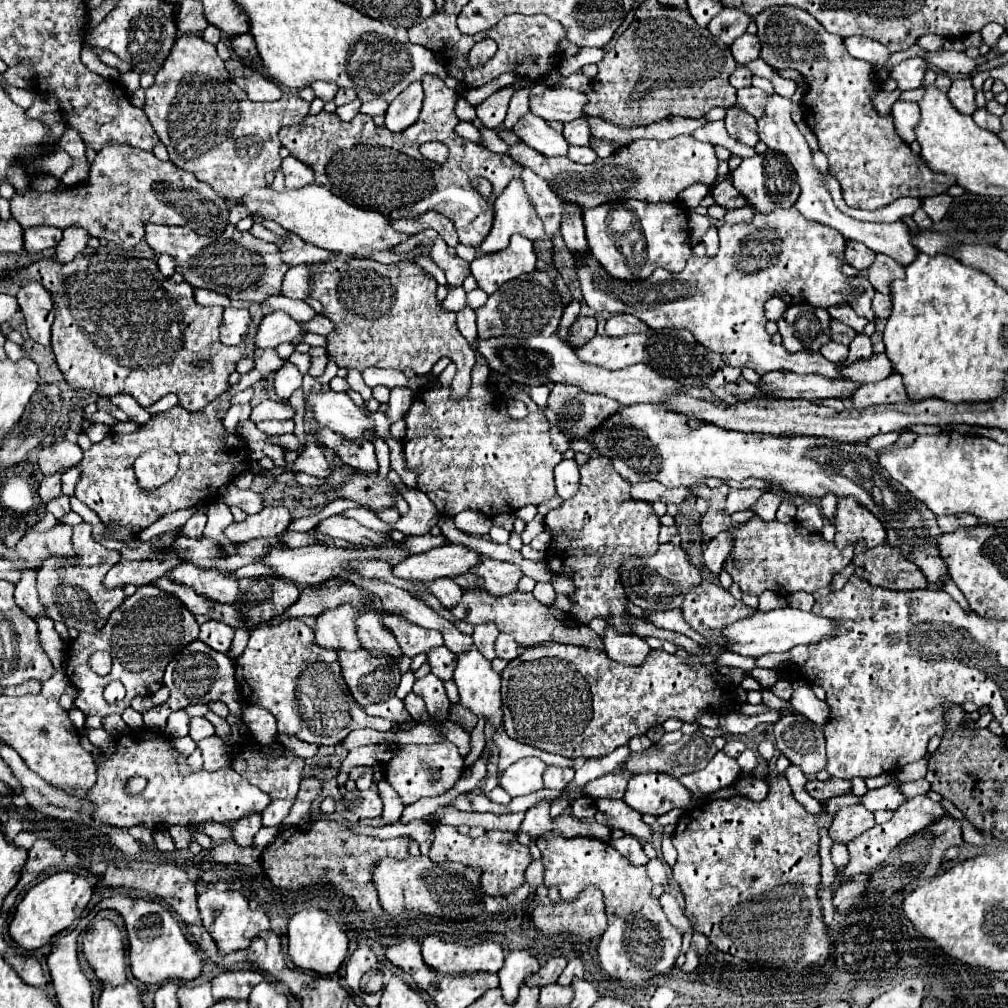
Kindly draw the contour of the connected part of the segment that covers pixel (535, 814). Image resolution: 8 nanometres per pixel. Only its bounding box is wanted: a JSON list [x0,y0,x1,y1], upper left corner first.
[520,803,552,839]

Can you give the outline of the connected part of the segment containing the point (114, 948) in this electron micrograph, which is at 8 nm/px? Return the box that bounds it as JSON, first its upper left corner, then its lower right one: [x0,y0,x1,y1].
[82,921,128,987]

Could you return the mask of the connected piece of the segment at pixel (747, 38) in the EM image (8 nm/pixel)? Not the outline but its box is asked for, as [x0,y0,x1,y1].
[732,33,760,65]

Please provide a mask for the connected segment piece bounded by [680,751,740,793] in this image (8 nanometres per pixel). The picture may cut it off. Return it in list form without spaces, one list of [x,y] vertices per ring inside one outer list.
[[[718,751],[704,769],[684,775],[680,779],[680,783],[690,793],[714,793],[718,789],[732,785],[738,775],[740,775],[740,767],[738,767],[736,759]]]

